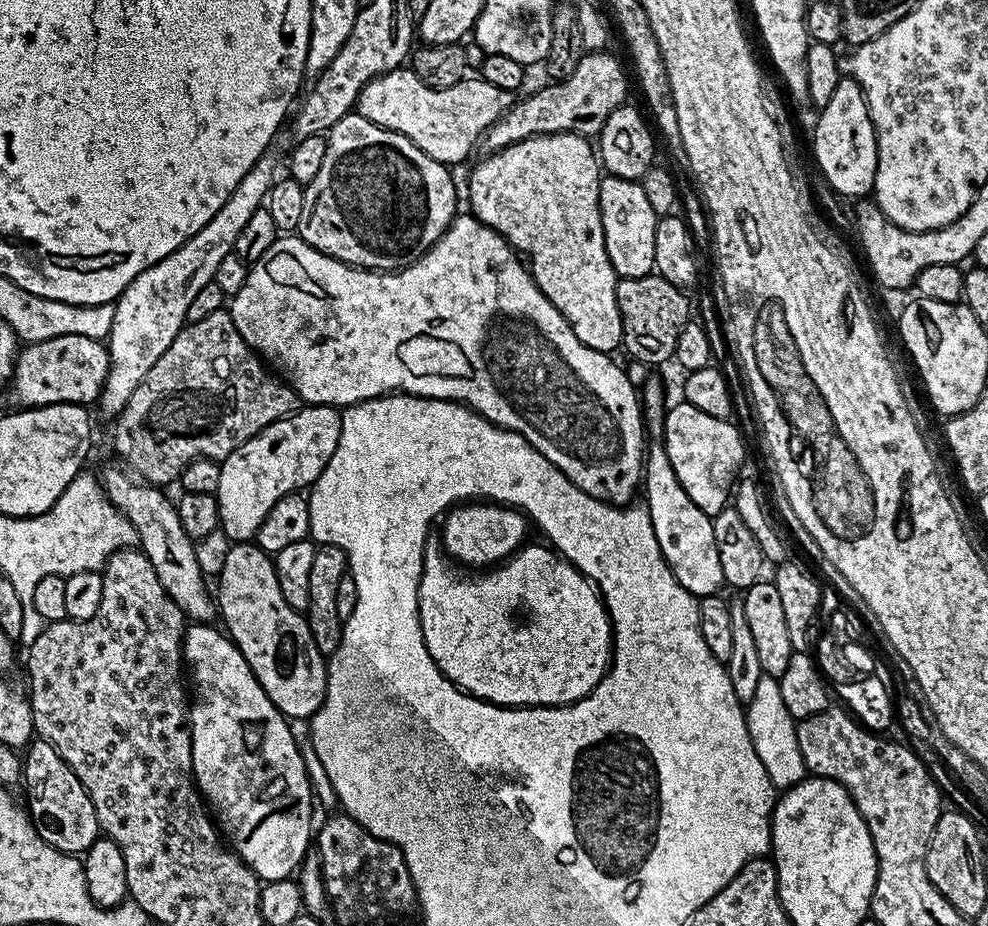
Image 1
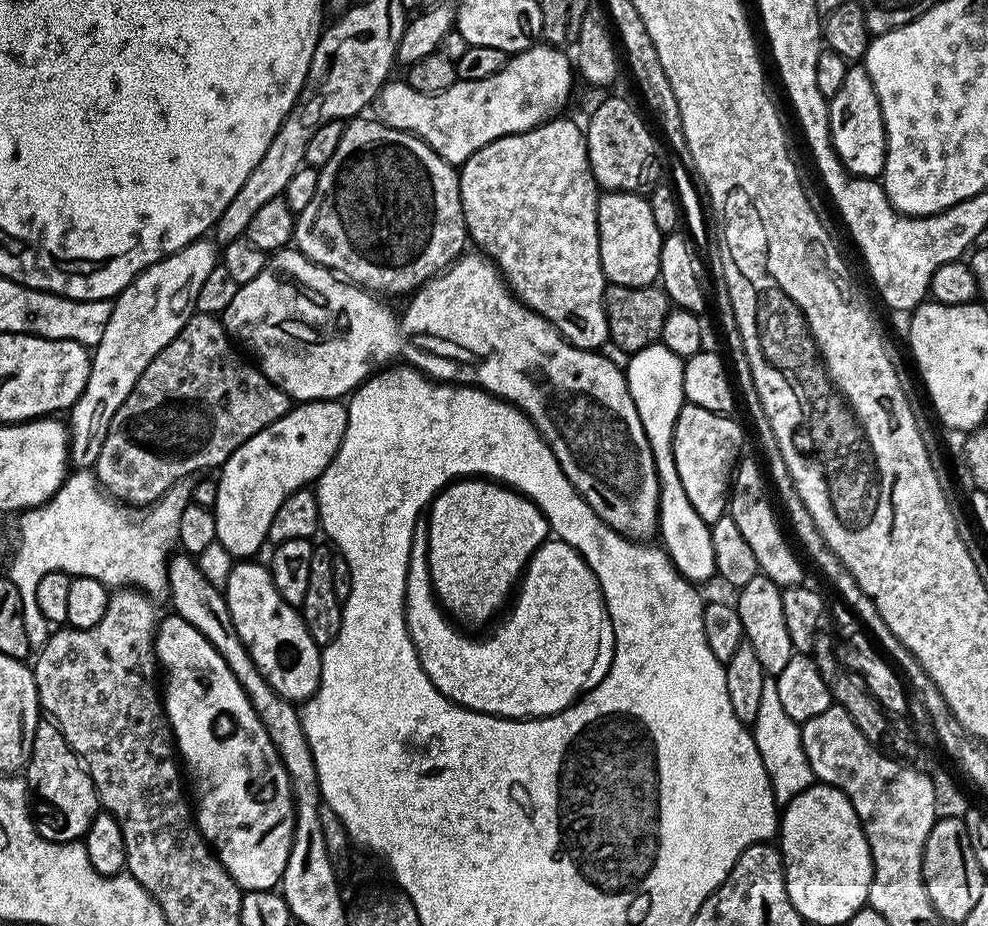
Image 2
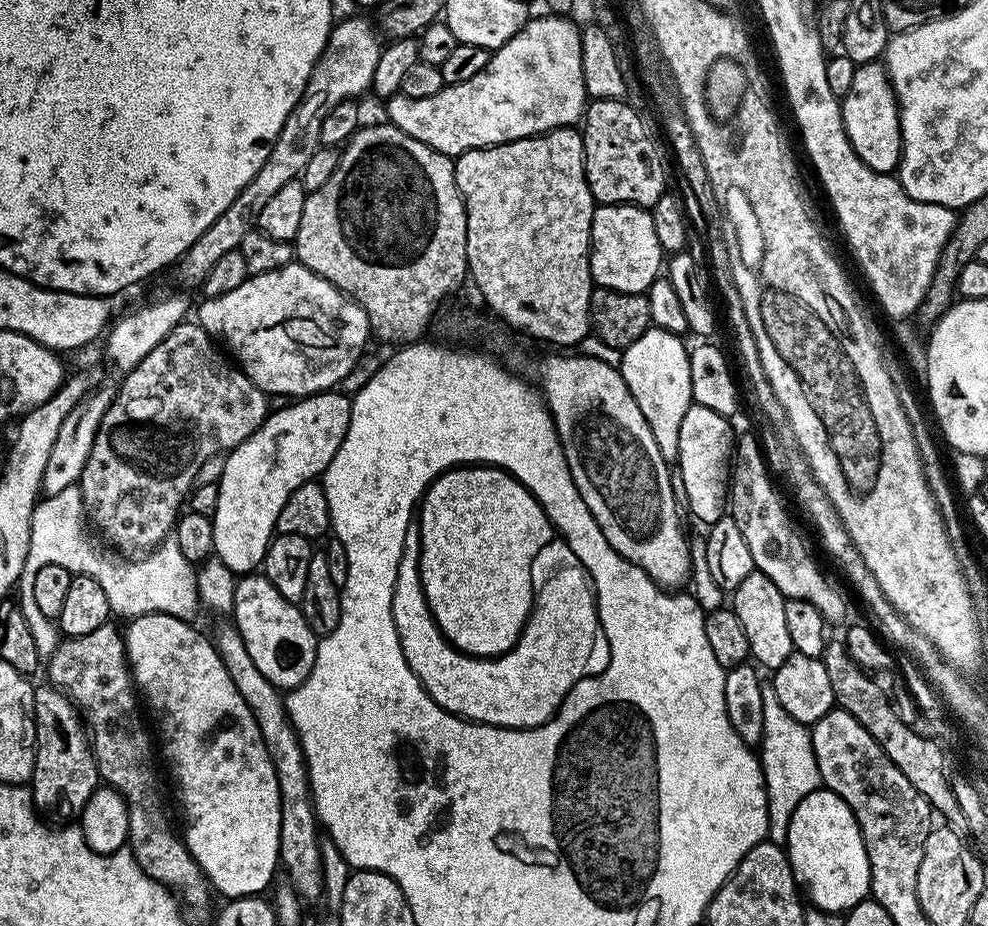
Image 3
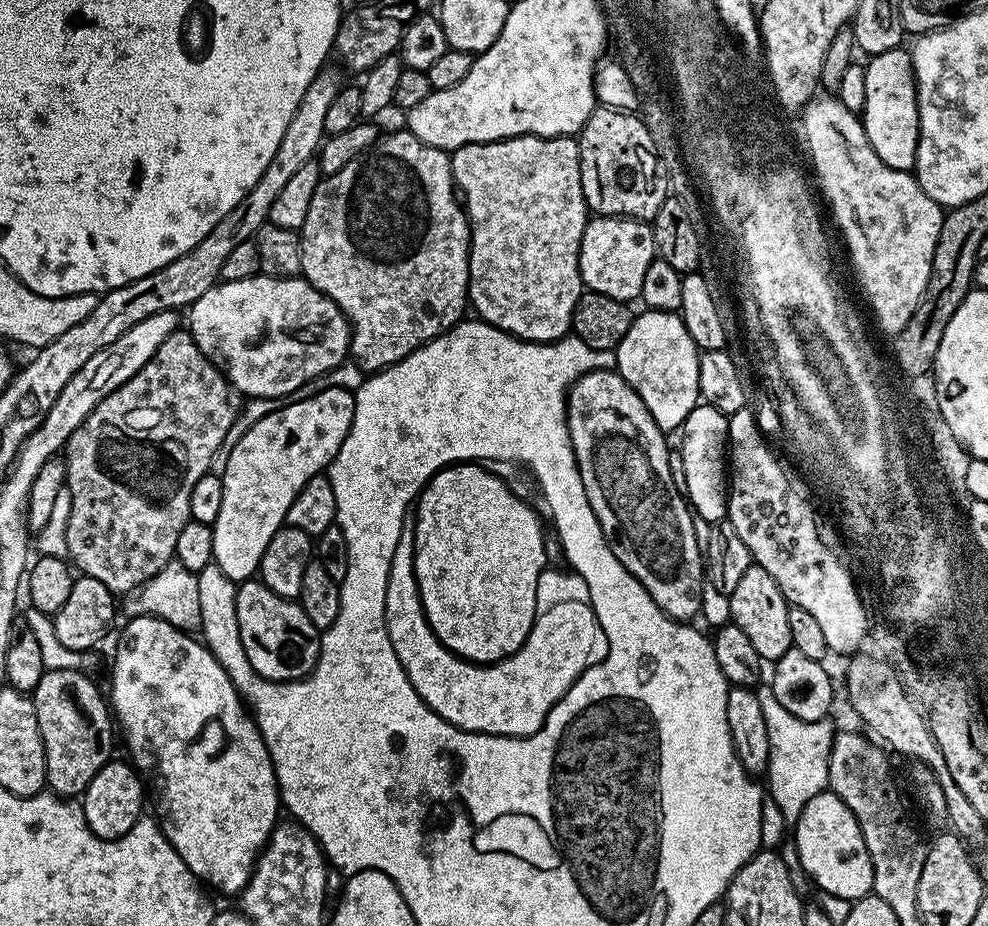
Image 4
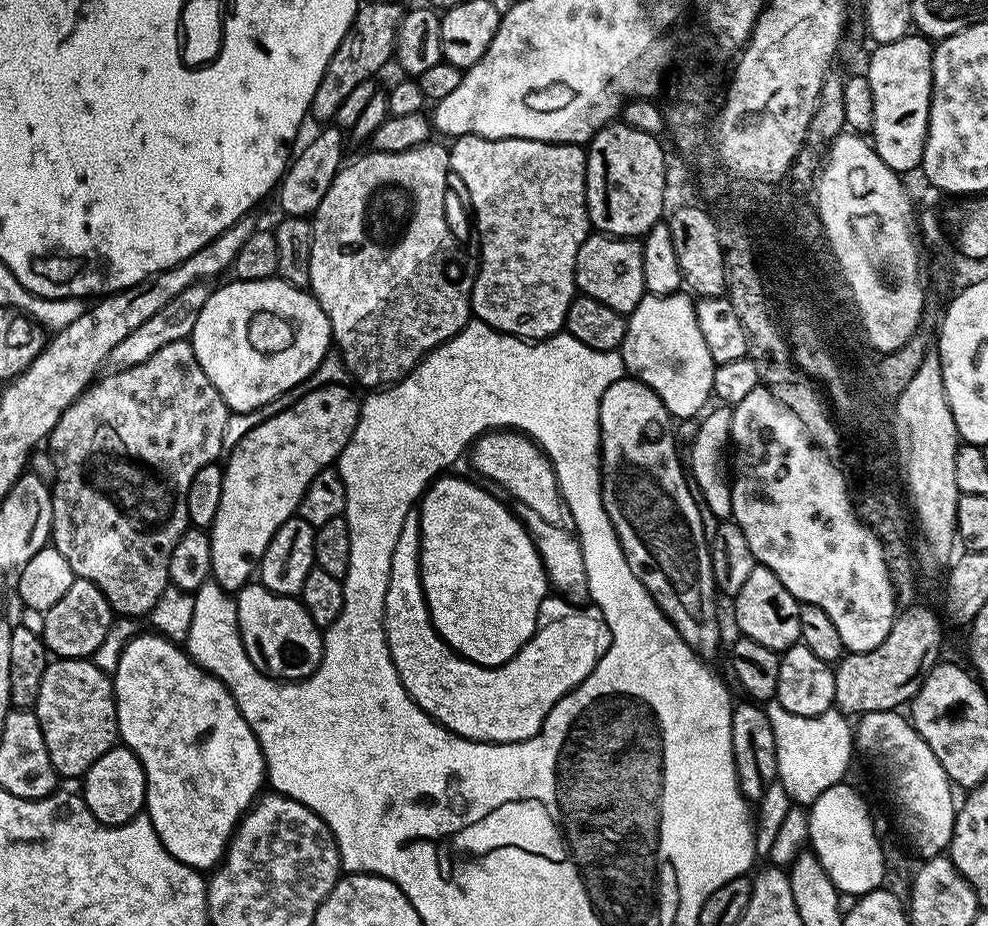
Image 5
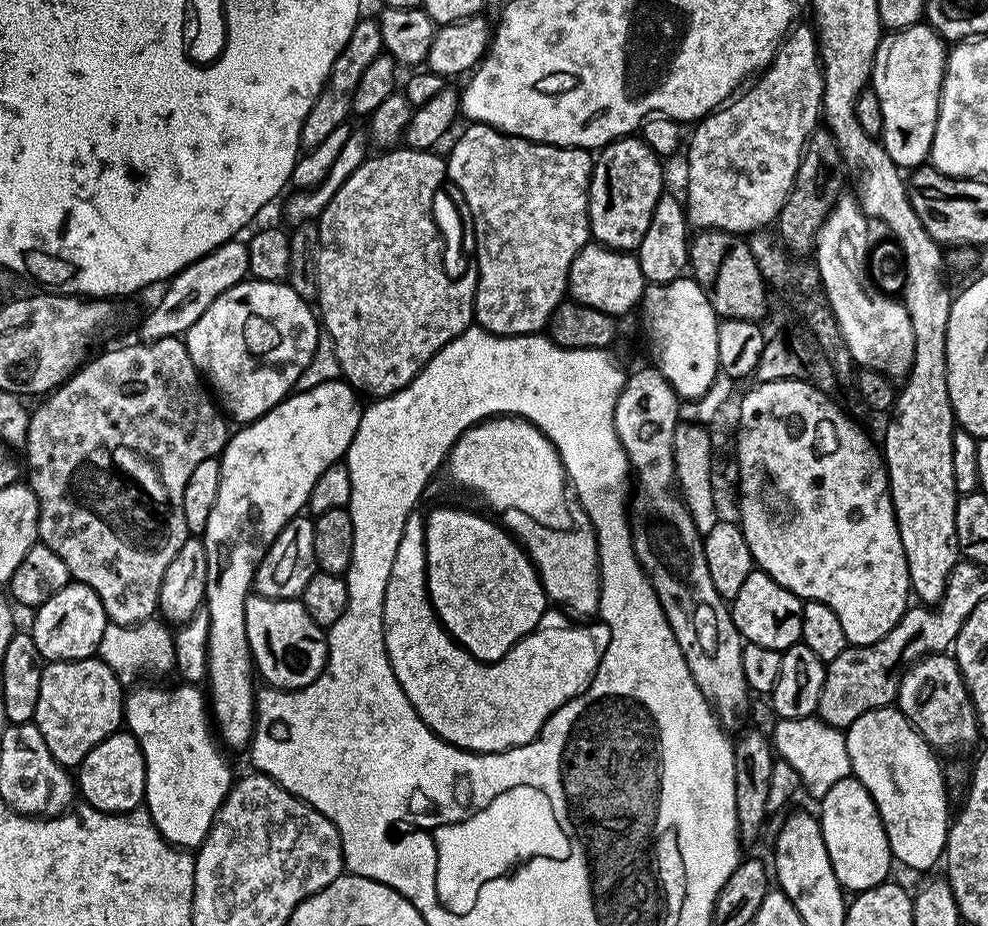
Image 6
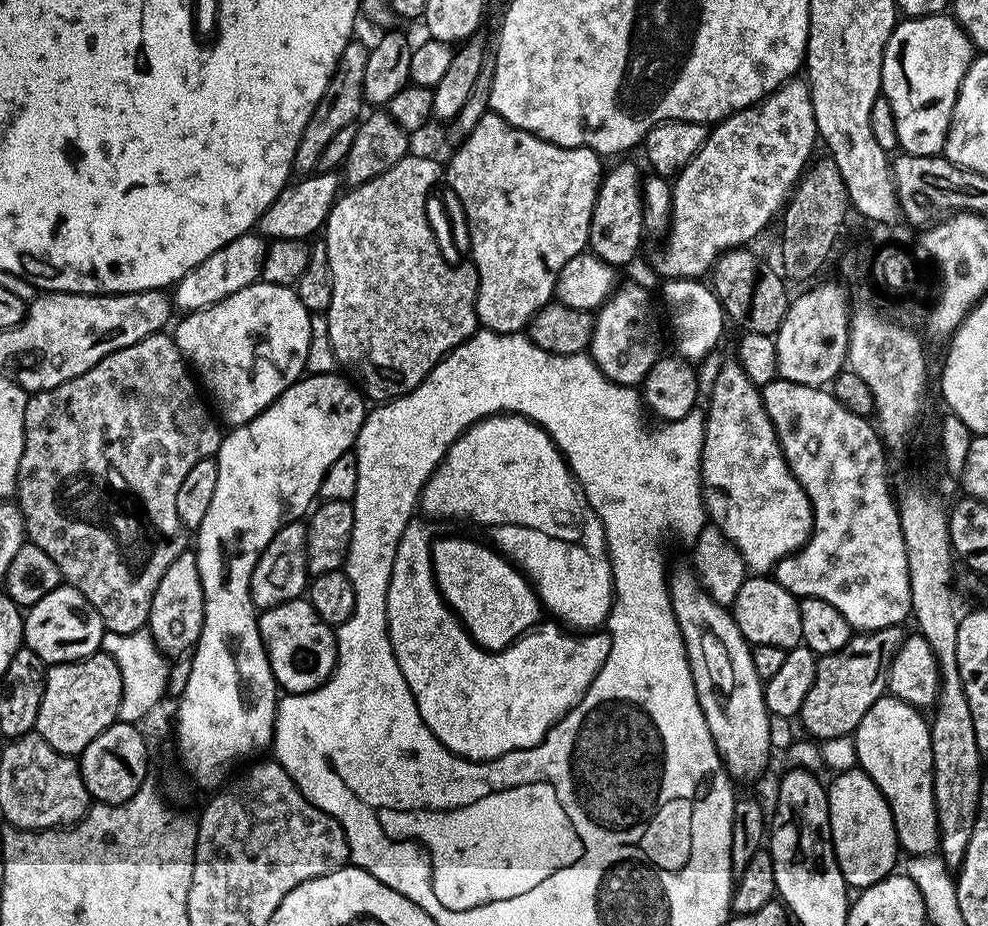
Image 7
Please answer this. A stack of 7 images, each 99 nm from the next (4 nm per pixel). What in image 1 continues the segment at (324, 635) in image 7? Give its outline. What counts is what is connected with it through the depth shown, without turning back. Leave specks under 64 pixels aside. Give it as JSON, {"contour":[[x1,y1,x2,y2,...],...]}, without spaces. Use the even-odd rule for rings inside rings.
{"contour":[[254,542,233,543,226,562,222,562,218,583,220,589,215,589,214,599,219,619,224,619,227,635,246,658,254,678,285,717,307,721,324,704,328,666,310,634,307,619,282,598,273,557]]}

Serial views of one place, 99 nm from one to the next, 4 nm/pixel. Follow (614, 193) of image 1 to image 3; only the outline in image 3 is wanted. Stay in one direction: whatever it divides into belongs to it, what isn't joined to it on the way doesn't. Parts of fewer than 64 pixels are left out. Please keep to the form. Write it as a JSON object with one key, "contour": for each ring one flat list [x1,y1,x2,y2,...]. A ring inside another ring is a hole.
{"contour":[[597,203,592,209,588,257,595,287,618,290,626,294,644,294,661,275,666,253,658,242,654,218,647,207]]}

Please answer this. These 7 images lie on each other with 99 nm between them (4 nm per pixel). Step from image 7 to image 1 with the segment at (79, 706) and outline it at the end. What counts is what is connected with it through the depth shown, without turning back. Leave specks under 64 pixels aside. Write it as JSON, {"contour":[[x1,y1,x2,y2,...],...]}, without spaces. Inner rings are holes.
{"contour":[[36,738,27,745,22,756,23,788,28,795,26,808,36,833,59,852,83,854,101,835,90,794,86,794,82,782,78,782,78,774,66,766,62,754,58,754,50,742]]}

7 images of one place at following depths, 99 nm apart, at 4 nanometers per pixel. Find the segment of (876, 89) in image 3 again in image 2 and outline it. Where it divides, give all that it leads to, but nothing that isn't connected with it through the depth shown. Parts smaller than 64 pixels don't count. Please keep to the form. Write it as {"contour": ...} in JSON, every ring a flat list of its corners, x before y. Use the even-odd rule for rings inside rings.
{"contour":[[863,66,849,67,846,78,842,78,838,94,834,94,828,101,828,121,832,149,838,154,844,169,852,176,879,177,884,170,886,154,884,119,878,94,874,94,874,86]]}

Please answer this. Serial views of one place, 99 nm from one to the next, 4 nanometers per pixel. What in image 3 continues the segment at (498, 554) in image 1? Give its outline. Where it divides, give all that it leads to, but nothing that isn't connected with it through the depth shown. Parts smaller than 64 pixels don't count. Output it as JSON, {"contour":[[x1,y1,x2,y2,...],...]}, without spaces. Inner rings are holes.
{"contour":[[485,465,458,466,454,469,448,469,442,475,437,476,429,485,428,491,424,493,421,499,418,510,418,523,420,526,420,581,423,584,423,592,427,596,432,617,435,618,440,632,460,652,464,652,470,656,491,659,493,656,500,656,509,652,516,645,517,641,520,640,520,636,524,632,525,623,532,612,536,593,536,582,533,582,534,576,532,570,536,556,545,544,551,540,552,536,554,537,554,526,548,515,545,514,544,508,541,507,536,497,523,483,504,469]]}

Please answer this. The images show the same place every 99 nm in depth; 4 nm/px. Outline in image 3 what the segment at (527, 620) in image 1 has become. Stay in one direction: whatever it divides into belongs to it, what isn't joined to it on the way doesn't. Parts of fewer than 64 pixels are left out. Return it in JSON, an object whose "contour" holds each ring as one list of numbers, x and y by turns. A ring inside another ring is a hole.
{"contour":[[416,522,406,530,402,562,398,562,398,578,392,587,392,613,402,654,430,698,434,698,434,702,438,702,438,706,447,712,453,712,455,716,462,716,466,720,474,720,477,724,493,724,499,728,536,728,539,724,545,724,555,716,566,694,576,683,585,680,587,676,602,674,610,662,610,646,600,625,596,594,584,569,579,566,564,568,554,573,544,585,539,585,524,632,509,652,491,659,460,652,440,632,423,592,420,581,420,526]]}

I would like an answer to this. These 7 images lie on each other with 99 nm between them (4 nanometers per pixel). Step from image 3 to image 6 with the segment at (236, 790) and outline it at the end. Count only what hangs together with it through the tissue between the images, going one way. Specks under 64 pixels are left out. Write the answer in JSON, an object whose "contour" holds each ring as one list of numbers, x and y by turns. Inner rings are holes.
{"contour":[[180,682,177,688,138,687,133,687,127,693,124,702,124,724,127,731,131,732,133,738,140,743,140,749,144,755,146,811,150,813,157,830,163,834,169,844,181,850,195,850,206,838,226,794,232,789,234,783,232,768,224,757,225,749,221,747,214,735,210,712,206,707,205,693,203,696,196,689,195,683]]}

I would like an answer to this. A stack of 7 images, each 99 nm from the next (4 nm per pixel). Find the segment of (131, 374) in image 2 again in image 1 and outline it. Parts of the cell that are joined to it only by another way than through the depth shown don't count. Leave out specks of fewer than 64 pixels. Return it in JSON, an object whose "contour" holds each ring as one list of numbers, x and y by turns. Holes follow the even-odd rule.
{"contour":[[272,154,260,156,246,178,238,182,234,194,230,194,222,210,218,210,218,214,214,214,214,218,210,218,210,222,206,222,198,234,178,246,178,250,142,270,142,274,138,274,138,278,134,278,120,299,115,301,114,326,106,341,108,373,98,401,102,415,109,418,120,415,126,402,130,402,130,394,138,390,138,382,146,378,150,366,154,366,154,362,166,354,166,346,170,346,170,342,174,342,177,334,184,329,190,302,194,302,202,286,215,281,218,266,226,254,234,251,238,234,242,234,242,226,250,222,250,214,254,214,254,210,262,207,277,175,275,172,276,160]]}

